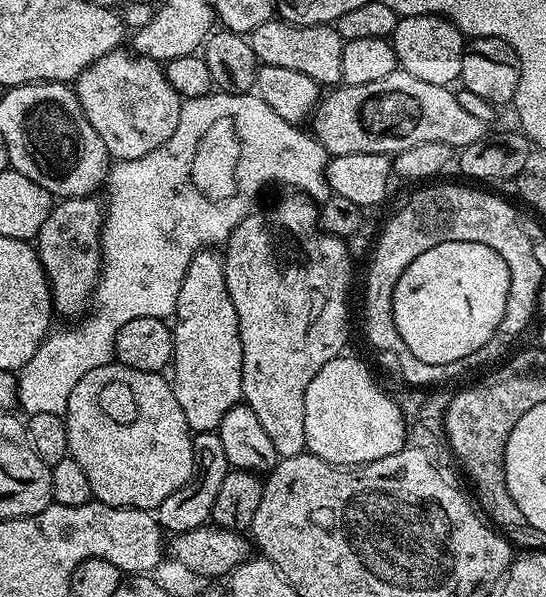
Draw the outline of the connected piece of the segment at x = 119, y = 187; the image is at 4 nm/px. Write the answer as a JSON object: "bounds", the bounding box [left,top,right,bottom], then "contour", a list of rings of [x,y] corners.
{"bounds":[16,90,329,416],"contour":[[[213,90],[202,98],[184,100],[180,106],[178,127],[158,150],[150,150],[142,158],[115,161],[108,169],[104,228],[100,232],[100,281],[96,283],[94,307],[65,332],[53,331],[38,346],[34,358],[18,370],[16,399],[28,416],[58,414],[64,416],[70,402],[70,390],[90,370],[113,363],[114,342],[118,330],[133,318],[171,317],[176,310],[178,290],[186,278],[190,262],[199,252],[223,245],[229,234],[253,211],[252,203],[263,188],[285,184],[312,202],[329,200],[328,152],[309,131],[286,122],[282,114],[274,114],[260,96],[252,92]]]}

